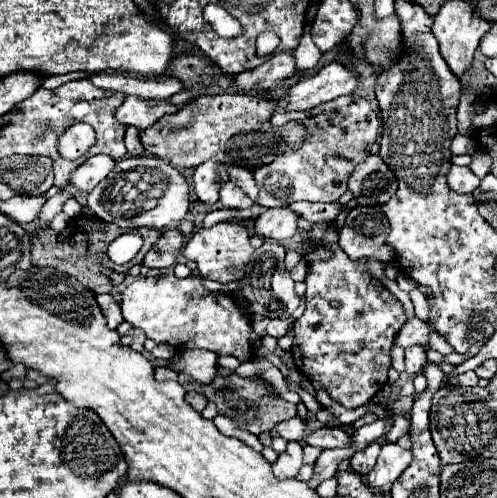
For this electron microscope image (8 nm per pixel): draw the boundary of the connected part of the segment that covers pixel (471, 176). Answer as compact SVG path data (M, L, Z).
M453 165L449 169L447 181L449 181L449 187L457 193L473 193L473 189L479 187L479 177L469 167Z

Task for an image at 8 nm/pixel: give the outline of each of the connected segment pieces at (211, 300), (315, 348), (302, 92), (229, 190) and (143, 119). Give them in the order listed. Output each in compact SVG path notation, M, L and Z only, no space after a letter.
M175 275L159 279L137 277L121 293L121 311L123 319L131 323L131 327L143 329L155 343L169 343L177 349L209 349L217 355L233 355L239 361L251 359L251 321L229 295L207 291L201 285L201 279L193 275L187 279L179 279Z
M333 221L315 223L309 233L305 233L317 249L307 255L309 259L309 273L307 273L307 293L305 293L305 313L295 321L293 331L293 359L297 369L309 377L311 381L319 381L331 399L335 399L345 409L355 409L371 401L375 393L383 389L387 383L387 371L391 367L391 347L395 335L407 321L401 301L397 301L375 277L365 271L363 261L351 261L341 247L337 245L337 231L333 229Z
M331 61L315 75L301 79L289 87L287 111L311 109L319 103L333 101L341 95L351 95L359 87L359 75L349 67Z
M227 181L223 185L223 189L221 189L221 203L227 209L247 209L247 207L253 205L253 201L233 181Z
M135 95L125 97L123 105L117 107L115 119L123 125L133 125L139 131L145 131L149 125L153 125L157 119L161 119L167 113L177 113L177 105L171 105L167 101L143 101Z

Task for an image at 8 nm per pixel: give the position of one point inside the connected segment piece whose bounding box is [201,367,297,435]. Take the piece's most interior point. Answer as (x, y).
(245, 401)

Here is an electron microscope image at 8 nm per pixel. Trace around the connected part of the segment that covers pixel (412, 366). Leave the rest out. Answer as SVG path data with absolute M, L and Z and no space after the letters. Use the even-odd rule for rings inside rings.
M413 345L405 349L405 365L407 365L409 375L423 371L425 363L427 363L427 351L421 345Z

